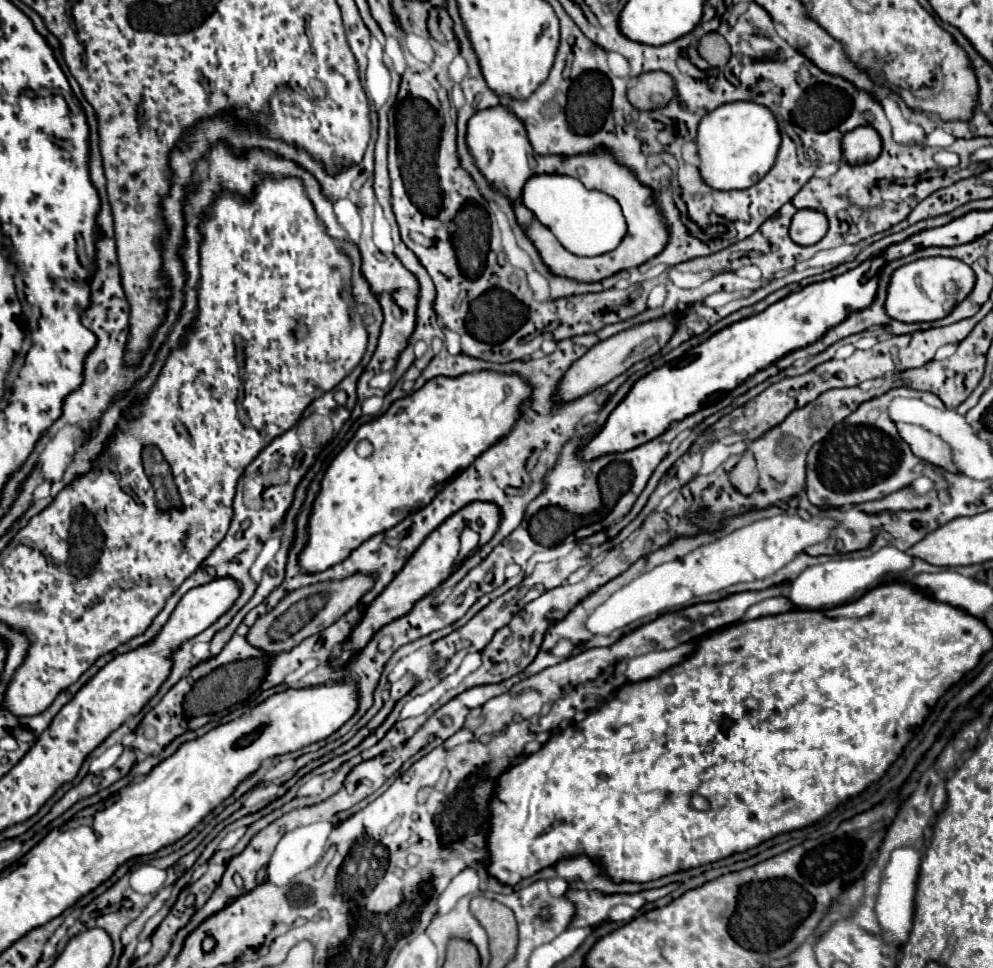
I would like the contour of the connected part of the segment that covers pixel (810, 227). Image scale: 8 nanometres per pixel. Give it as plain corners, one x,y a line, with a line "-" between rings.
799,210
793,216
789,234
799,246
817,244
827,234
827,218
817,210

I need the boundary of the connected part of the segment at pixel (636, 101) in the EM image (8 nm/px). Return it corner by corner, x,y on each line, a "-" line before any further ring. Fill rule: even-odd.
643,72
635,78
635,84
627,88
627,98
637,110
655,110
665,106
673,98
673,80
665,72

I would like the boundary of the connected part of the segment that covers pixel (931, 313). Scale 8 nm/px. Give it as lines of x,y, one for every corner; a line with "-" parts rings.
921,258
897,268
891,276
885,312
899,322
933,322
945,318
975,284
973,270
957,258

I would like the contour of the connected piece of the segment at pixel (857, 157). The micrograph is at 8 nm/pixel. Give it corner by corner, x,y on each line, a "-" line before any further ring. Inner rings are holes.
859,126
851,132
847,132
841,140
843,158
847,164
855,166
873,162
881,152
881,138
871,126

